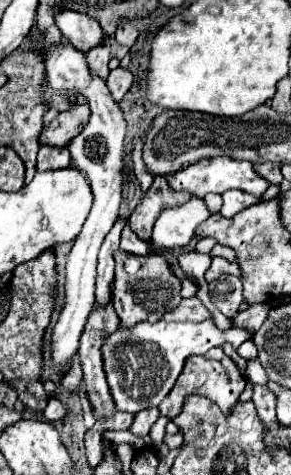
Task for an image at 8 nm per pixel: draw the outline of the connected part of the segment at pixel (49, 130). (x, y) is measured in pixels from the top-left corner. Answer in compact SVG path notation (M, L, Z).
M78 105L72 107L64 113L60 113L48 127L42 129L40 133L40 145L50 145L50 147L62 147L66 145L74 135L80 133L80 125L84 125L90 117L90 107L88 105Z

